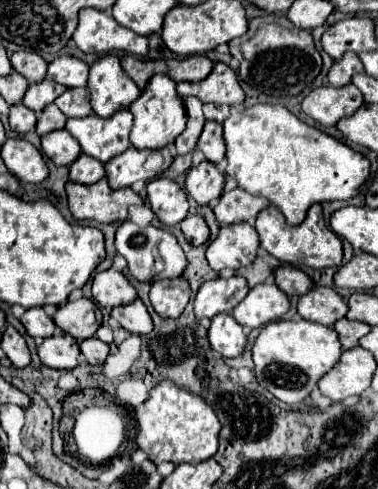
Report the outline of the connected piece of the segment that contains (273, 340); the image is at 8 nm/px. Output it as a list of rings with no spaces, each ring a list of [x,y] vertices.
[[[276,320],[260,332],[252,348],[256,380],[286,404],[304,402],[316,382],[338,362],[342,344],[336,330],[310,320]]]

